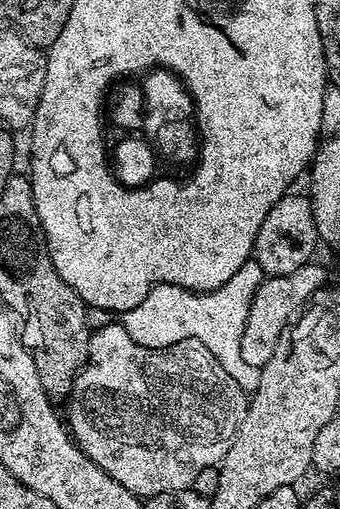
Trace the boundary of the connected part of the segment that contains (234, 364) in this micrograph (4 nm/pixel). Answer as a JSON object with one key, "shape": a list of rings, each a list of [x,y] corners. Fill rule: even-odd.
{"shape":[[[249,260],[224,283],[224,287],[213,289],[210,293],[194,293],[179,285],[156,285],[124,314],[120,323],[137,345],[149,349],[163,349],[169,345],[180,343],[184,339],[200,339],[221,361],[224,371],[236,379],[236,383],[247,395],[252,395],[256,387],[260,387],[261,369],[252,367],[252,363],[244,363],[244,355],[240,355],[240,339],[244,333],[244,323],[248,319],[248,311],[252,307],[252,299],[261,287],[264,274],[260,263]]]}

